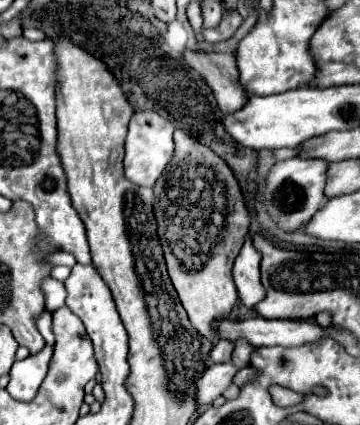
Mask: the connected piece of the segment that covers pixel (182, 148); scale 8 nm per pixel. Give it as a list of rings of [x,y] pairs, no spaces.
[[[182,129],[174,131],[174,143],[176,149],[172,161],[154,185],[158,239],[168,275],[192,327],[212,339],[208,323],[220,315],[228,317],[238,299],[232,283],[232,265],[244,245],[250,213],[244,207],[240,187],[230,167],[212,149],[198,143]]]

